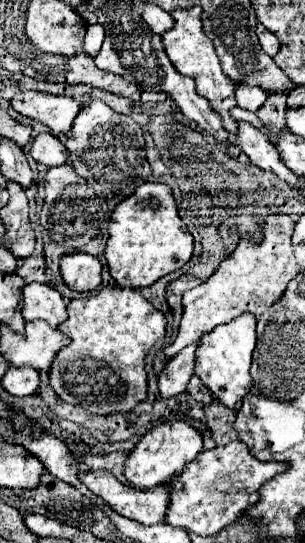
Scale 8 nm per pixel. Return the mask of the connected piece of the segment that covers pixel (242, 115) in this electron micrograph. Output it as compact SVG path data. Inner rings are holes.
M235 106L235 108L231 110L231 116L233 116L237 122L249 122L249 124L253 124L255 128L259 128L259 130L265 130L265 132L267 132L265 124L259 120L259 116L257 116L255 112L249 112L249 110L243 110L243 108Z

